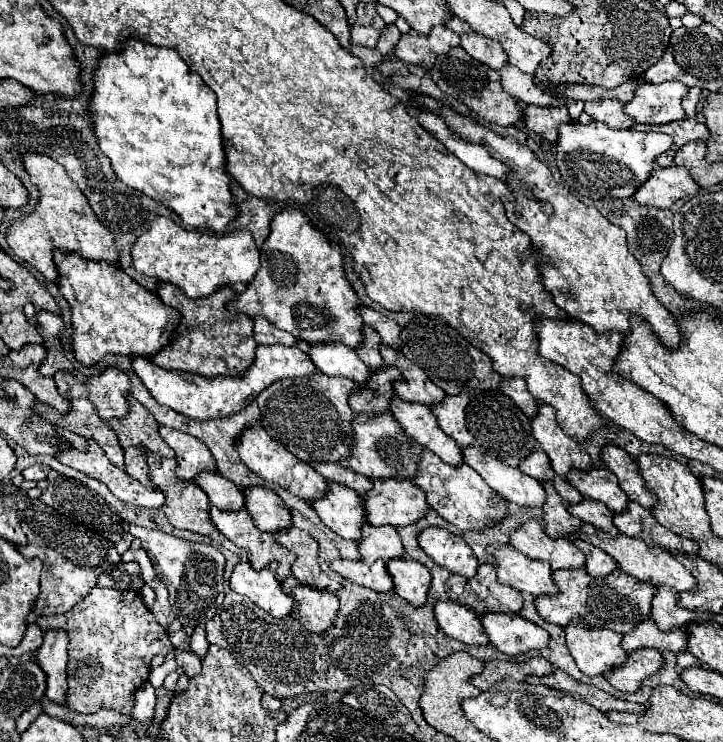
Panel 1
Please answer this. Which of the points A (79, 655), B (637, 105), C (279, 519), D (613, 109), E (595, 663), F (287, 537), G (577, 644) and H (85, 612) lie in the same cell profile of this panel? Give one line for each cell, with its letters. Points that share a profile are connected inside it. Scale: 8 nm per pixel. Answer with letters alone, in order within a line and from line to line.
A H
B
C
D
E G
F

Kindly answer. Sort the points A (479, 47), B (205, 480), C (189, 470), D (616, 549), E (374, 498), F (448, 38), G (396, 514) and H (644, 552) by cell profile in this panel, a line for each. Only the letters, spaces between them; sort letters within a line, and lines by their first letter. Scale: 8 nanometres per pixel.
A
B
C
D H
E G
F

